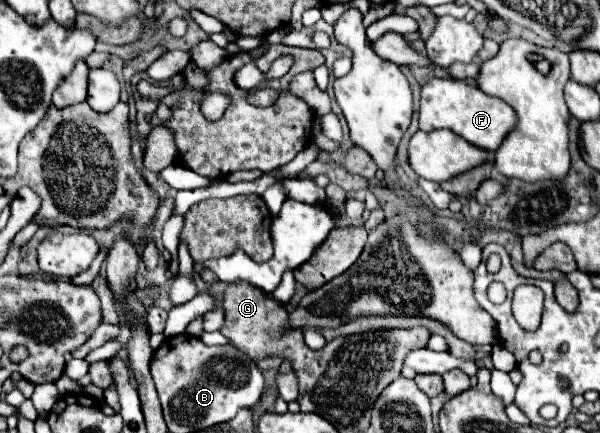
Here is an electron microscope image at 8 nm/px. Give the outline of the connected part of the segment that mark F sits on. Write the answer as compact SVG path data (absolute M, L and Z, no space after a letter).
M431 78L421 88L421 106L419 106L419 128L423 132L433 132L439 128L449 128L467 142L495 152L501 142L507 138L511 128L517 126L515 110L505 104L501 98L491 98L479 88L465 84L455 78Z

